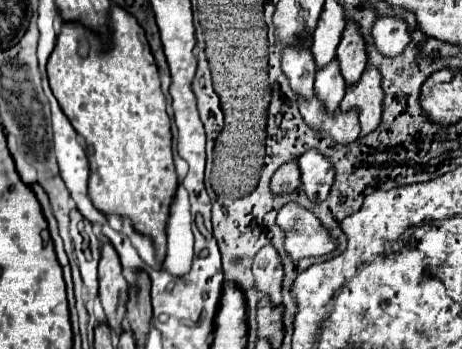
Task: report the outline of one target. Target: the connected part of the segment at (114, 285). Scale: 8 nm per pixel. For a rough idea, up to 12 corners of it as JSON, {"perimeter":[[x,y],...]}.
{"perimeter":[[101,245],[99,299],[117,333],[127,303],[127,281],[113,245]]}

